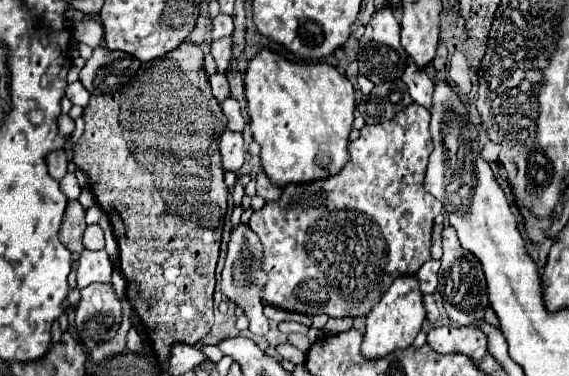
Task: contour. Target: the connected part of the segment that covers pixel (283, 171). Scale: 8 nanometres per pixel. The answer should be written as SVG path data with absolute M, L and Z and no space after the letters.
M261 47L257 51L257 55L249 61L243 75L245 75L245 99L247 99L247 113L249 113L249 127L253 131L253 139L261 145L263 171L269 175L269 179L273 179L273 183L283 187L285 183L301 183L301 181L309 181L309 179L323 179L325 175L335 175L347 163L347 143L349 143L349 133L353 129L353 111L355 111L355 89L345 75L341 75L329 63L295 63L295 61L285 59L281 53L267 49L267 47Z

